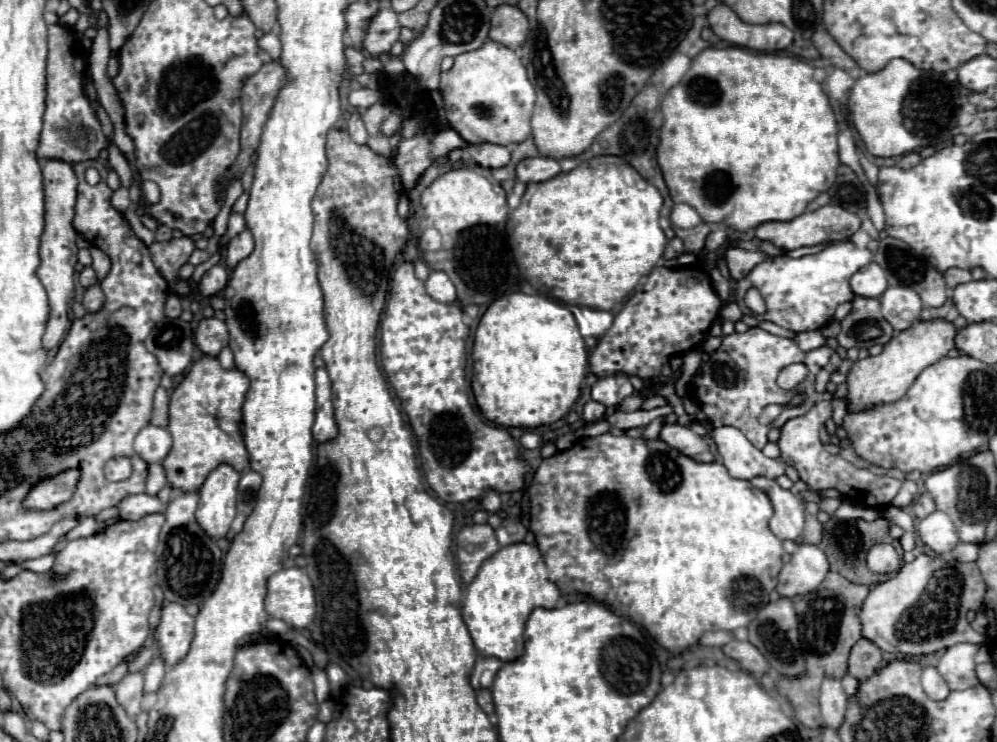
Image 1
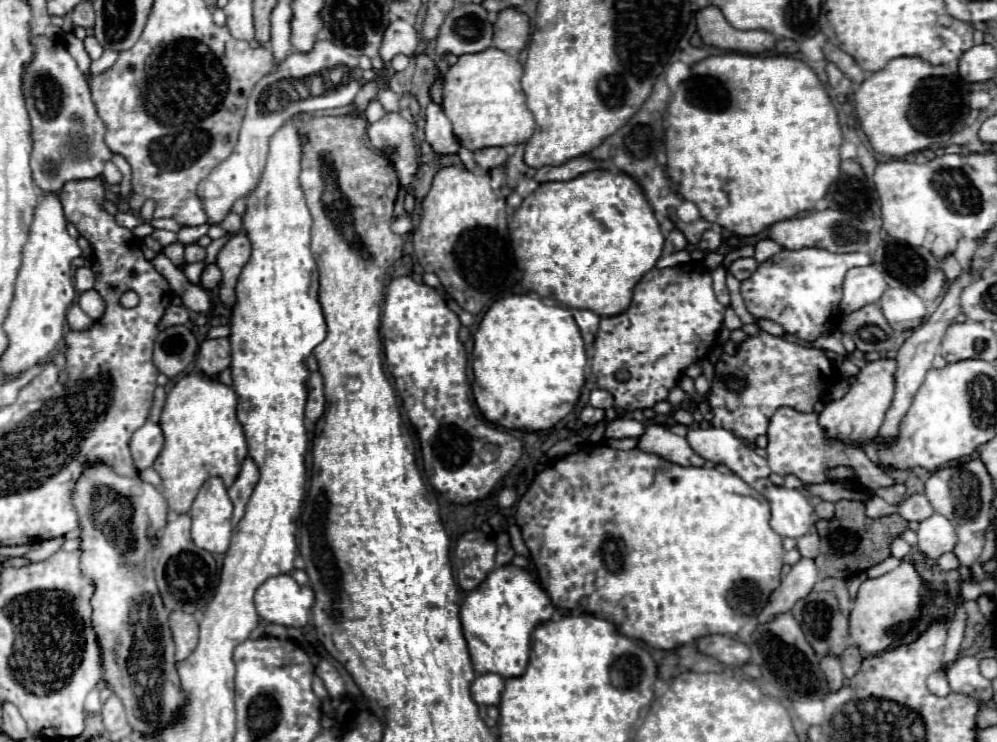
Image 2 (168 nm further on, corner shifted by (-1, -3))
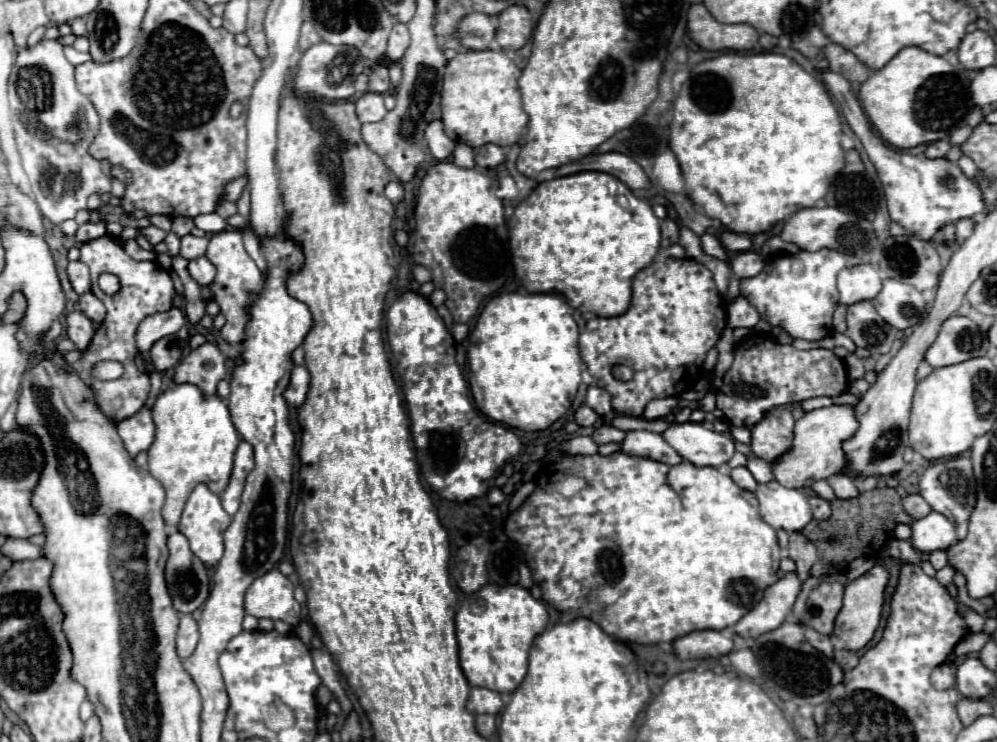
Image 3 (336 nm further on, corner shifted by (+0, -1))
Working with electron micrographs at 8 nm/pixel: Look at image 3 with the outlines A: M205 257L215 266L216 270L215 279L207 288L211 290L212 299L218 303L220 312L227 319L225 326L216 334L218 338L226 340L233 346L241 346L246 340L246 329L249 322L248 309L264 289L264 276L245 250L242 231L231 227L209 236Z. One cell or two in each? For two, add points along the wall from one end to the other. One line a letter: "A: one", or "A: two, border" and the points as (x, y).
A: one

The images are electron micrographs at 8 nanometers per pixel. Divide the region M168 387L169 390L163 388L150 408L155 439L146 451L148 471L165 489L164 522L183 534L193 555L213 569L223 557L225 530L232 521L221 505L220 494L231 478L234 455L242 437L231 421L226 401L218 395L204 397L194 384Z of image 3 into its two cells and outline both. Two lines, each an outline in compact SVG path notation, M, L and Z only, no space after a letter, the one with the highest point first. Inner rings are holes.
M194 384L169 385L150 408L155 424L153 445L146 451L148 471L163 485L166 500L162 517L175 529L188 496L199 484L205 484L214 494L222 494L231 478L234 455L241 443L238 430L231 421L226 401L218 395L204 397Z
M199 484L188 496L179 525L174 530L187 538L191 551L196 558L201 559L201 562L205 563L205 567L213 569L223 557L225 530L227 530L231 521L231 515L227 514L221 505L220 495L214 494L205 484Z

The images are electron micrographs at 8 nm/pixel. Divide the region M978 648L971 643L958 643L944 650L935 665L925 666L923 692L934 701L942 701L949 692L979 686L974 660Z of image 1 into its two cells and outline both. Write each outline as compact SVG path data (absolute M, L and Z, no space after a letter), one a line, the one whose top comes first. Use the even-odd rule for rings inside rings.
M958 643L944 650L935 663L945 679L950 692L976 688L980 682L974 660L979 646L971 643Z
M936 665L925 666L922 675L923 692L931 699L934 699L934 701L946 699L950 689L941 673L937 670Z

